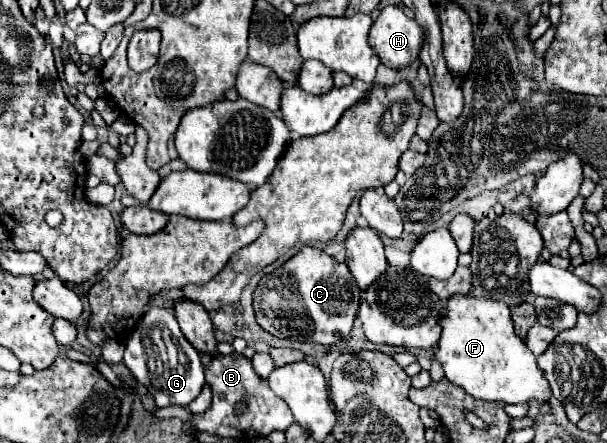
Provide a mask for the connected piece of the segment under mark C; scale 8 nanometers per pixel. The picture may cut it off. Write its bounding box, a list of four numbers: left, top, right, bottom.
[254,247,360,345]

